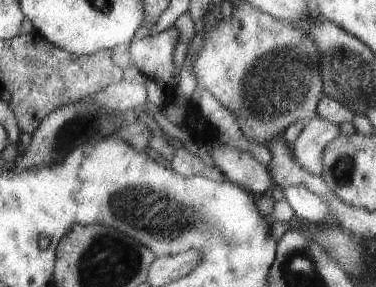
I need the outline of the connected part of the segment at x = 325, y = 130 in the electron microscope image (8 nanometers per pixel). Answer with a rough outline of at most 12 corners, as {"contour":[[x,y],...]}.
{"contour":[[315,115],[291,146],[309,175],[322,171],[325,146],[339,126]]}

